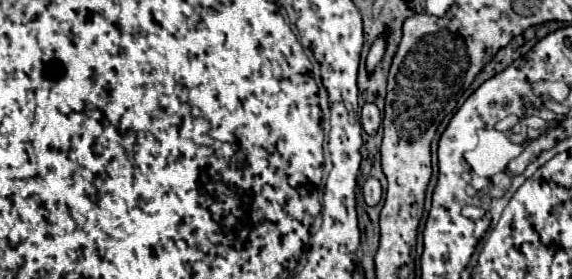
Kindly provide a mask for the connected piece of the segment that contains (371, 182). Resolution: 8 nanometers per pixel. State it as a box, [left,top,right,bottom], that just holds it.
[363,177,381,205]

